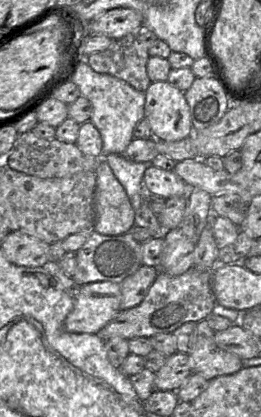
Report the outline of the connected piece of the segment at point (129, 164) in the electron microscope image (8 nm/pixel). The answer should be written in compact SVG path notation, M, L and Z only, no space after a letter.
M104 154L103 159L109 164L115 177L126 190L136 216L136 224L140 223L140 207L142 201L143 175L151 163L136 163L123 154Z

